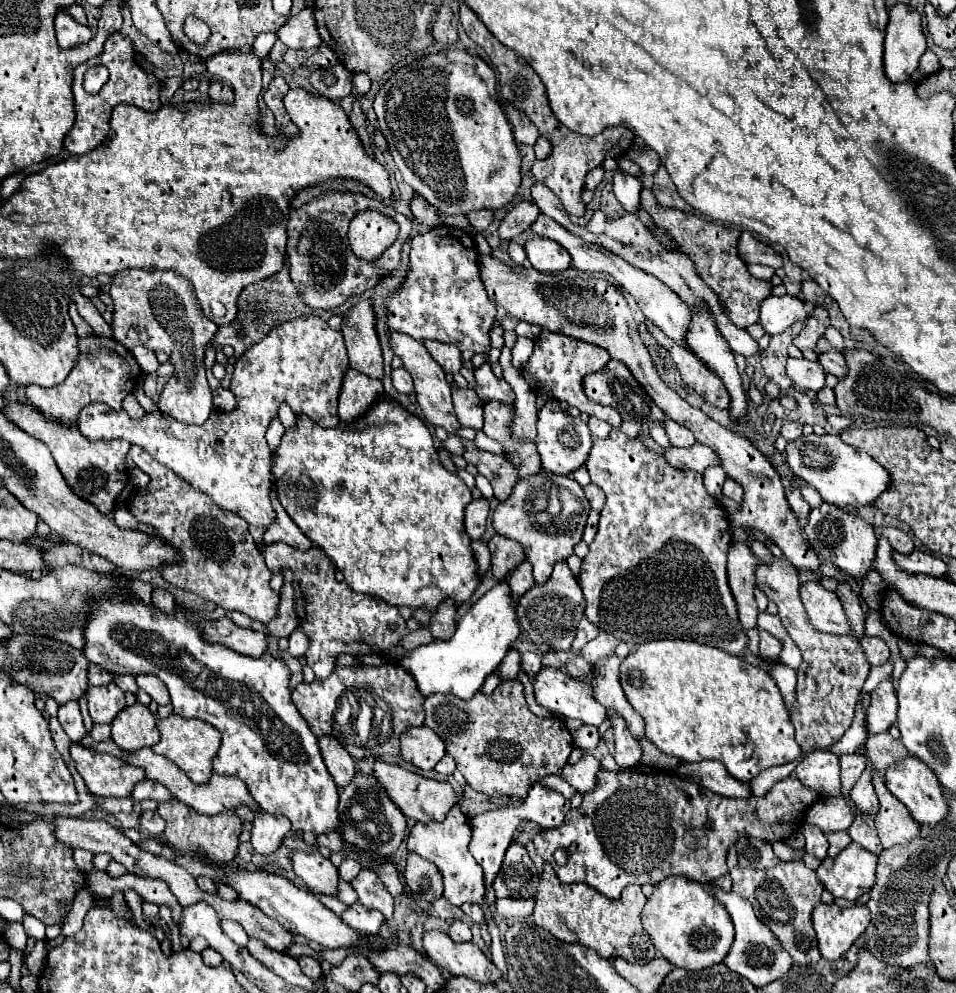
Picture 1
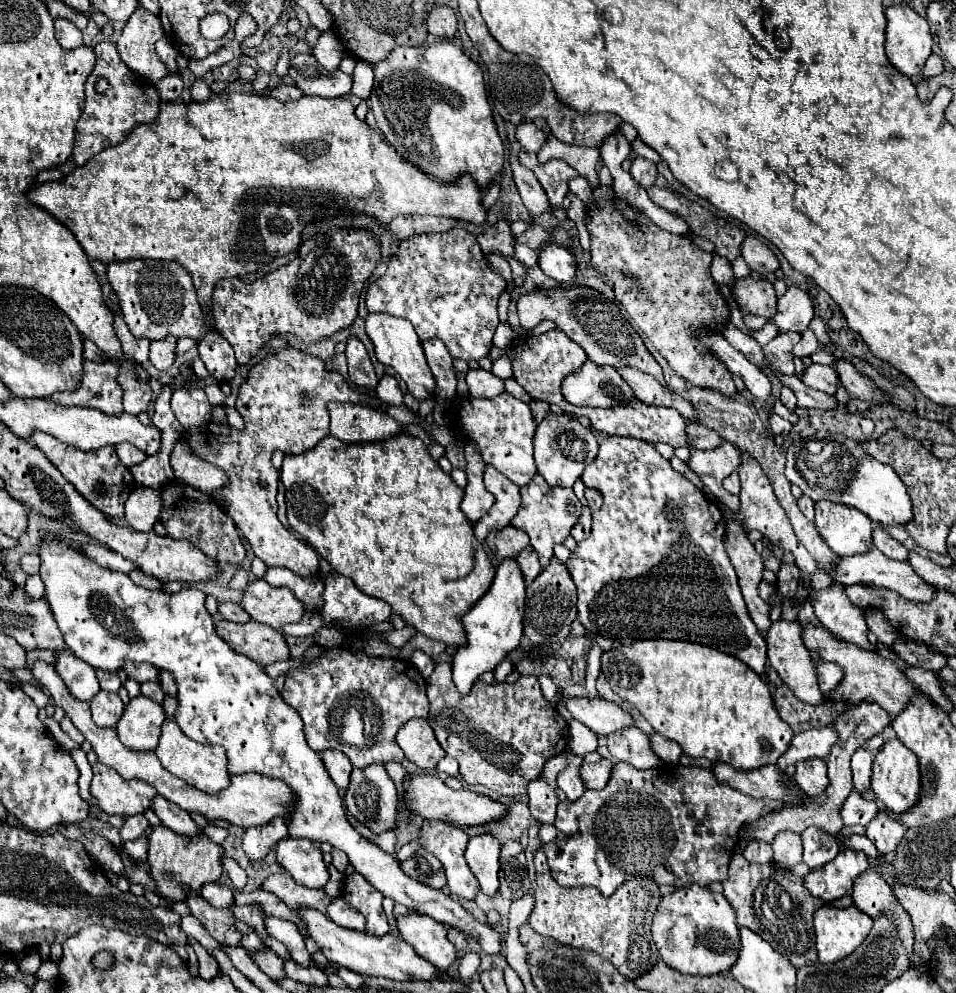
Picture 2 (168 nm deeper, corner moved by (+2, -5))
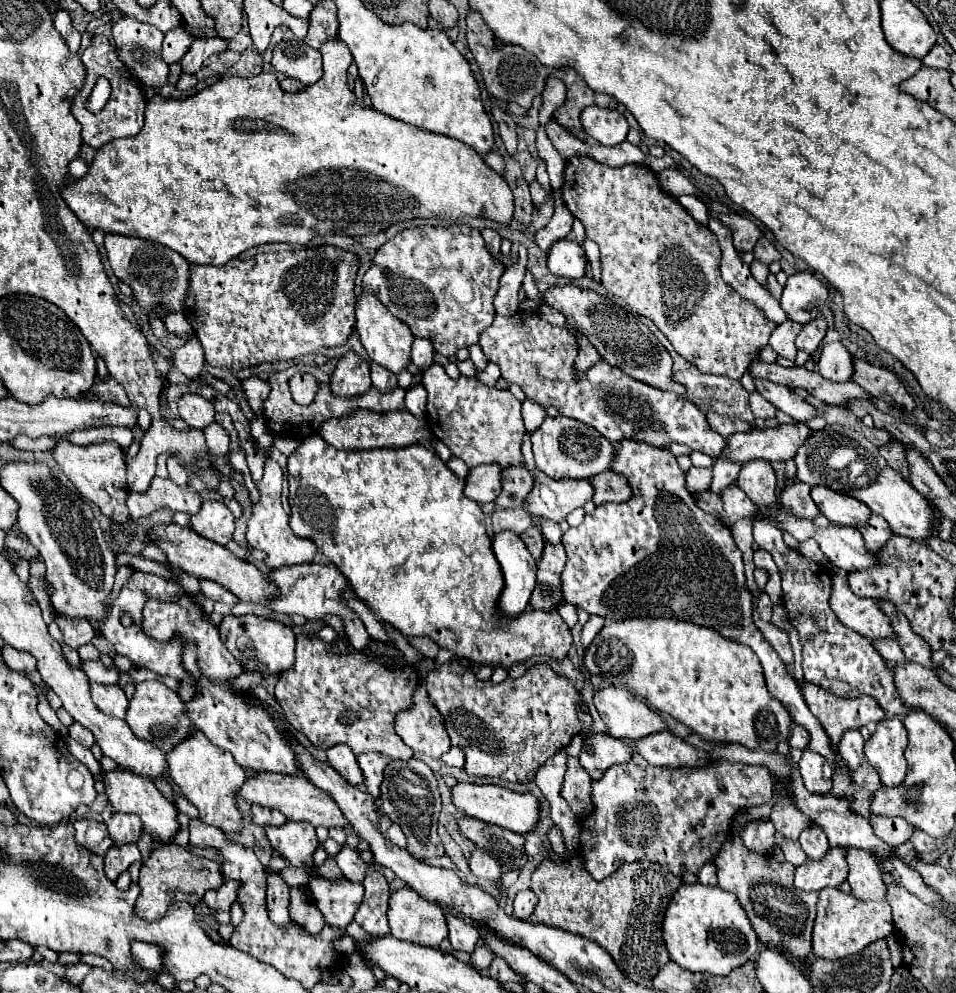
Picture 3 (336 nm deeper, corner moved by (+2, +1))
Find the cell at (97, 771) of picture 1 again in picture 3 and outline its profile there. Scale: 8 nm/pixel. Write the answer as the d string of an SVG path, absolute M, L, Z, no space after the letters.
M121 769L115 771L107 771L105 773L105 793L111 801L111 805L115 807L115 811L123 811L123 813L135 813L141 817L143 821L143 829L149 835L155 835L159 843L171 843L173 837L179 831L179 821L177 821L177 809L173 805L171 799L167 799L165 795L161 795L161 791L153 785L153 781L135 775L135 773L127 773Z

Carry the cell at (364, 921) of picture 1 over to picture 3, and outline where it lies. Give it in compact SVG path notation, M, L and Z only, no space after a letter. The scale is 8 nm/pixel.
M315 869L309 873L307 889L311 893L313 905L323 913L325 923L339 929L347 927L353 921L357 905L363 901L363 885L351 883L345 877L329 881Z

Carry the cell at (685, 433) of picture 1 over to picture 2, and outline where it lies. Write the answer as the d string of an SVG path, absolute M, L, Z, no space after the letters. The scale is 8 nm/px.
M687 423L687 435L689 435L689 449L691 451L715 449L721 443L719 435L703 423Z

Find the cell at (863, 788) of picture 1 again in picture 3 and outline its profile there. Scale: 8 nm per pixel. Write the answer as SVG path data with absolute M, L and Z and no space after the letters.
M849 729L843 733L843 737L837 745L837 751L845 759L849 769L855 769L857 765L861 765L865 761L863 745L865 745L865 739L861 737L861 733L857 729Z

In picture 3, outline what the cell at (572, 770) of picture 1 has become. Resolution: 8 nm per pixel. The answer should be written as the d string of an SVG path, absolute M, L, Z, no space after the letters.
M591 733L583 737L579 761L593 779L599 779L611 765L629 761L631 753L631 745L617 741L615 737L609 737L607 733Z

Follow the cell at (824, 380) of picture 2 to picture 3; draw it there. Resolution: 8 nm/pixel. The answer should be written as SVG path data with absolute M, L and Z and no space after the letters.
M839 341L827 343L821 351L817 371L829 381L837 381L837 383L849 381L853 375L853 355Z

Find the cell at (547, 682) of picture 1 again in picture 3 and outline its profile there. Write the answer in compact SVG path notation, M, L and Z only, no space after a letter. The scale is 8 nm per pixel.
M607 687L595 693L595 707L611 737L641 739L667 729L663 717L641 703L625 687Z

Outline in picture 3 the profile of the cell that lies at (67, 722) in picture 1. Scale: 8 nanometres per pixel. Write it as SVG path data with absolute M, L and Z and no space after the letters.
M73 723L73 725L69 727L69 735L71 735L77 743L81 743L83 747L87 747L87 749L91 749L91 747L95 745L93 733L91 733L89 729L85 729L83 725L79 725L79 723Z

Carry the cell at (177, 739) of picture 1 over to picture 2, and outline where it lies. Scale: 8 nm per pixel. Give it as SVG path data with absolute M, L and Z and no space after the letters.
M167 719L161 727L161 739L159 739L159 747L155 749L157 759L161 761L161 765L173 773L175 777L183 779L185 783L213 795L219 793L221 789L229 787L229 773L227 773L227 757L225 757L225 749L217 747L217 745L199 745L193 739L189 739L175 721Z

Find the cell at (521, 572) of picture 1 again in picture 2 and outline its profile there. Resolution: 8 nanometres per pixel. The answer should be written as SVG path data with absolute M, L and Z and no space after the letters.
M527 547L525 551L521 551L515 559L517 559L517 565L521 567L525 583L531 583L541 573L541 565L539 565L539 559L537 559L537 553L533 551L533 547Z

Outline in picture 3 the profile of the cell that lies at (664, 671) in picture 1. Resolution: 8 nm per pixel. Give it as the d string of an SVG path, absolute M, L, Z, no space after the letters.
M635 617L629 621L609 623L585 649L583 665L589 675L599 675L611 685L629 687L651 707L669 713L705 739L741 743L747 749L775 751L777 743L783 741L789 733L789 711L783 709L781 701L771 697L771 693L767 691L757 655L749 647L729 641L713 633L713 629L705 629L689 621L673 621L665 617Z

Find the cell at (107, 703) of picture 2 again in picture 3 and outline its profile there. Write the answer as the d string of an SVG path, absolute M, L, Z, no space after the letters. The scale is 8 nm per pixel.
M91 681L91 697L99 711L105 715L113 715L119 719L125 719L127 713L127 697L119 685L101 685Z

